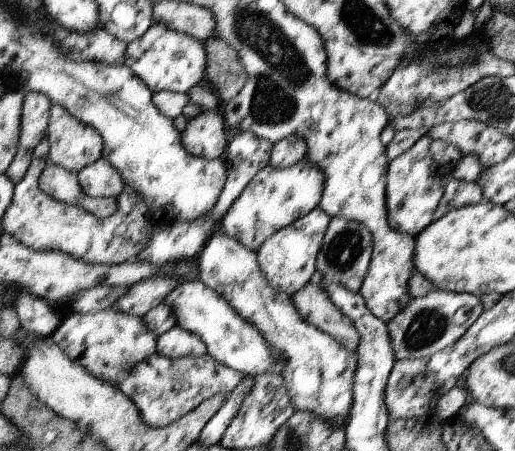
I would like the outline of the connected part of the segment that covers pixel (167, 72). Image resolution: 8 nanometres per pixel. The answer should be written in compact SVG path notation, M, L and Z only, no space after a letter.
M154 23L144 37L133 41L124 63L151 88L151 91L171 91L174 93L188 93L196 88L196 84L204 78L206 68L206 54L204 46L198 39L190 35L171 30L166 23Z

